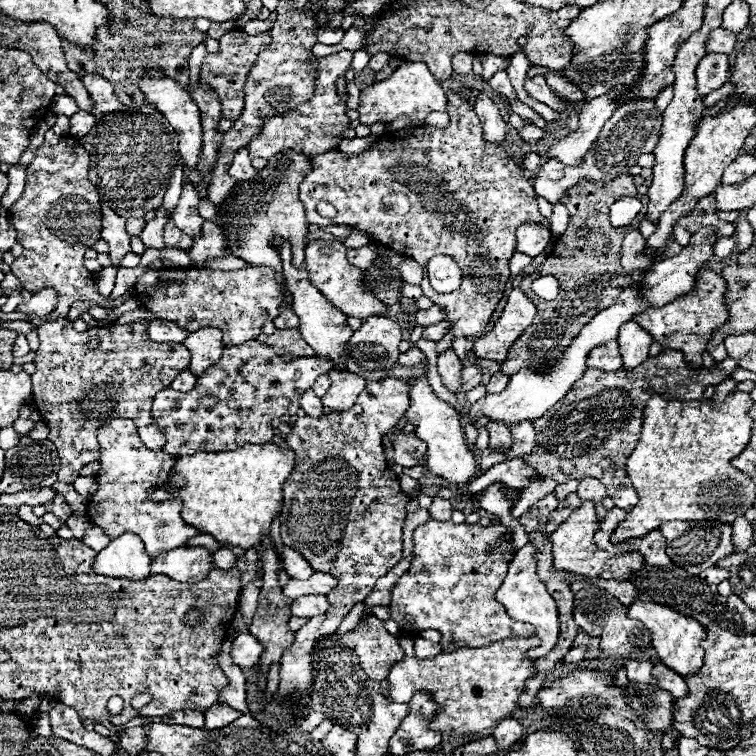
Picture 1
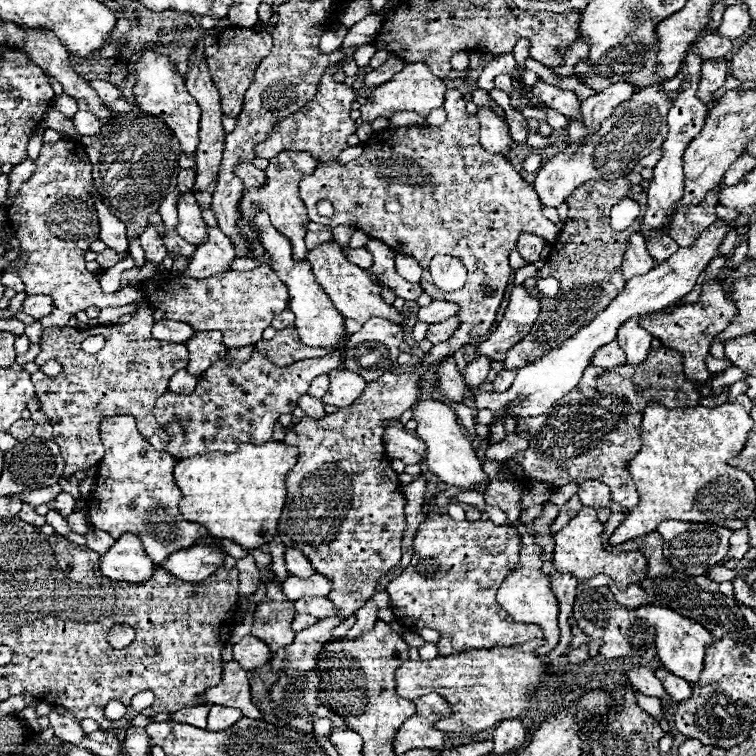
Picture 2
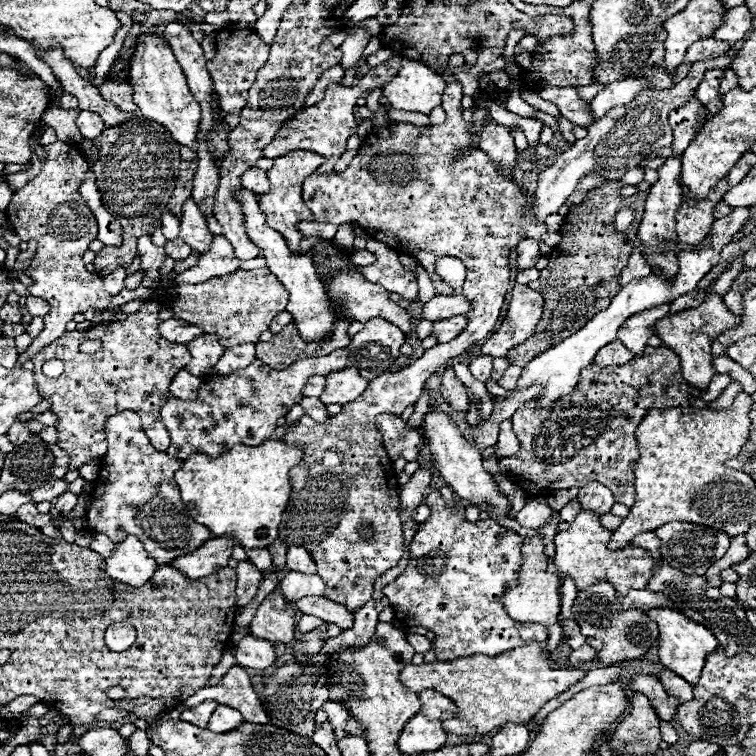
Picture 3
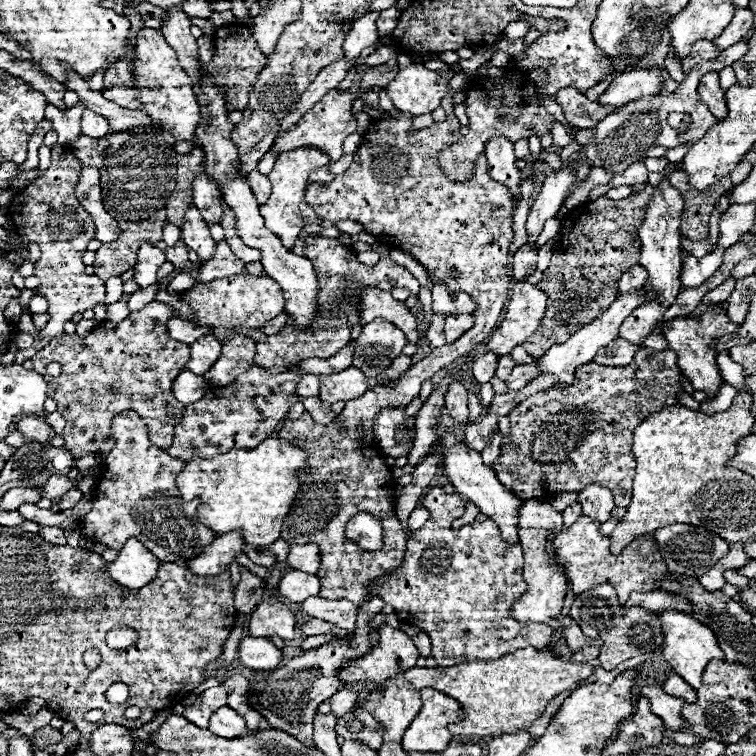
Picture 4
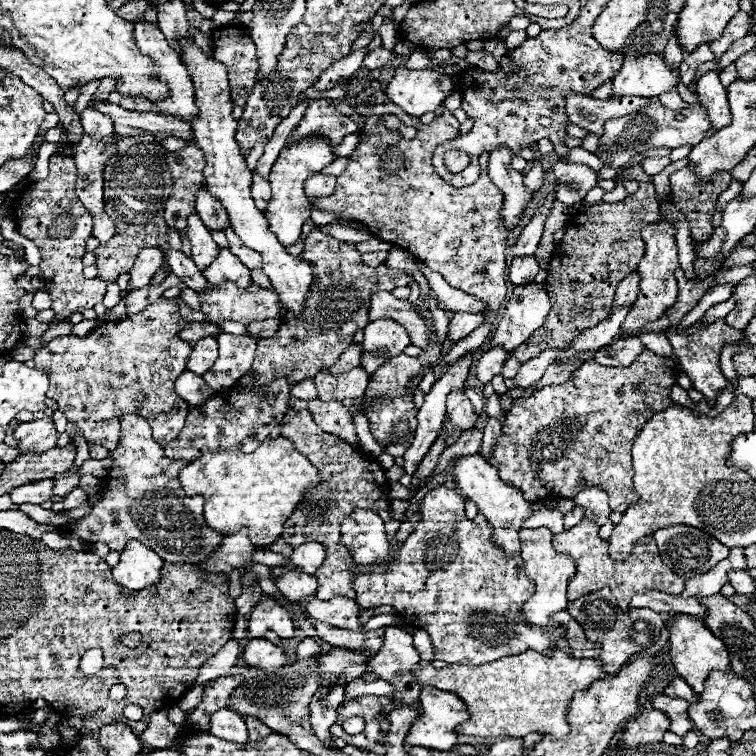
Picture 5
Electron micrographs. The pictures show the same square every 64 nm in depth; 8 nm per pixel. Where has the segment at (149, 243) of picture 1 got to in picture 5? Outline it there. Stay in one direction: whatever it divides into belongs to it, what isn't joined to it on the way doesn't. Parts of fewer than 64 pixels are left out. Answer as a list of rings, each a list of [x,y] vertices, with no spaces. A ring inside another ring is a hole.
[[[142,248],[134,268],[130,270],[130,284],[132,288],[144,288],[152,282],[156,270],[164,264],[164,256],[160,248]]]

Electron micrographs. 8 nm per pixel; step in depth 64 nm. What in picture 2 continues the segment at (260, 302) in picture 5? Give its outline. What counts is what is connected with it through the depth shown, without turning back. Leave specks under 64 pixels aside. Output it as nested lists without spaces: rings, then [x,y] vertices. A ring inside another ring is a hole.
[[[262,264],[250,272],[220,272],[210,278],[194,280],[178,276],[174,272],[162,274],[162,284],[158,278],[152,278],[152,286],[142,286],[146,300],[154,310],[164,310],[164,318],[192,324],[194,330],[220,330],[222,342],[228,348],[240,348],[256,344],[262,338],[266,326],[288,306],[288,290],[276,272]]]

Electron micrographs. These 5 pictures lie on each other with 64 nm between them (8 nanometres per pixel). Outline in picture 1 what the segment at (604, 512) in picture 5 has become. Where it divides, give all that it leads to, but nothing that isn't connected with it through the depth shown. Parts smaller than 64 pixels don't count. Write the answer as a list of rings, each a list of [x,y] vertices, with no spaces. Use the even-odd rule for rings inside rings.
[[[582,478],[578,484],[576,494],[580,496],[580,500],[590,500],[590,502],[600,502],[606,496],[606,488],[604,484],[600,484],[596,478]]]

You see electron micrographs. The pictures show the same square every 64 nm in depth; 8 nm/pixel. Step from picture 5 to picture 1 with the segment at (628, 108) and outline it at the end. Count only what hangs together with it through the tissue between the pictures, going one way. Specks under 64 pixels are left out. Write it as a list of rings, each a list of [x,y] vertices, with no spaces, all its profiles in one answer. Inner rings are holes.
[[[540,74],[540,76],[534,76],[534,78],[526,78],[526,84],[524,84],[524,88],[526,88],[526,92],[532,96],[532,98],[536,98],[538,102],[542,102],[542,104],[548,104],[550,108],[554,108],[554,110],[558,110],[560,106],[562,106],[562,102],[554,96],[554,92],[548,88],[548,84],[546,84],[546,78]]]

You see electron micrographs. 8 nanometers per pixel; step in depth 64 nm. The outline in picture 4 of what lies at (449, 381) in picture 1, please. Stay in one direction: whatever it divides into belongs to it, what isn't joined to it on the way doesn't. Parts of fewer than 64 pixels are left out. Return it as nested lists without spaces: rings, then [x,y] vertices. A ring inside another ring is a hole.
[[[462,382],[448,384],[446,408],[456,422],[468,422],[468,390]]]

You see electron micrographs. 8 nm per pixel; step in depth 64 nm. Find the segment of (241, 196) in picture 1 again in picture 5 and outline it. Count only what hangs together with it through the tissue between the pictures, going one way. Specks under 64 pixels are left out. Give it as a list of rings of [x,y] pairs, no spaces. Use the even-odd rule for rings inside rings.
[[[310,136],[304,140],[304,144],[296,144],[292,148],[282,148],[278,160],[272,166],[270,182],[272,182],[272,198],[268,202],[268,208],[264,216],[268,218],[268,228],[278,236],[278,240],[284,246],[292,246],[300,240],[302,226],[310,218],[310,202],[304,194],[304,182],[310,174],[320,172],[324,166],[328,166],[334,160],[334,152],[324,144],[322,140],[316,140],[316,136]]]

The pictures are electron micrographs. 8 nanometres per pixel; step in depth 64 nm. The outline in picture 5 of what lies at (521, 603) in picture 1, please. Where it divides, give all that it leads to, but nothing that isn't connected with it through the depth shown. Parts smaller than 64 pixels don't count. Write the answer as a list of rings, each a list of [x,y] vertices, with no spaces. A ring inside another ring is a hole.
[[[522,528],[520,530],[520,540],[522,540],[522,550],[520,552],[522,552],[522,558],[524,558],[524,570],[536,586],[534,594],[522,604],[522,616],[530,624],[552,626],[556,622],[550,620],[550,616],[556,614],[556,612],[566,610],[566,606],[568,606],[566,586],[568,586],[568,580],[572,580],[572,574],[574,574],[576,568],[574,568],[570,556],[564,556],[564,554],[560,554],[552,548],[552,532],[548,528],[536,528],[536,530]]]

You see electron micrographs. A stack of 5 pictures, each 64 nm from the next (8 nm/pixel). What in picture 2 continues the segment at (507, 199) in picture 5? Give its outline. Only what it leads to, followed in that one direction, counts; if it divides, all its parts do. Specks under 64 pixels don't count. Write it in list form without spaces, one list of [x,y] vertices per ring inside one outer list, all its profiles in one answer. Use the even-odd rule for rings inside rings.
[[[478,108],[476,116],[480,120],[480,144],[484,144],[488,152],[508,154],[512,146],[508,124],[490,108]]]

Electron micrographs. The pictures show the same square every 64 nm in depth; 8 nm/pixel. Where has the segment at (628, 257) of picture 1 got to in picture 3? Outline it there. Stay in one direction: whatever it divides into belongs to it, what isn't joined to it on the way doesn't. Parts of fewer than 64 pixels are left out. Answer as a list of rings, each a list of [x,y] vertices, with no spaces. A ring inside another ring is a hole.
[[[636,240],[634,242],[634,252],[630,254],[628,264],[620,274],[622,276],[620,284],[624,286],[624,284],[628,284],[628,280],[634,280],[634,278],[640,278],[640,276],[648,276],[648,272],[652,272],[652,268],[650,268],[650,264],[646,262],[646,258],[642,254],[642,242]]]

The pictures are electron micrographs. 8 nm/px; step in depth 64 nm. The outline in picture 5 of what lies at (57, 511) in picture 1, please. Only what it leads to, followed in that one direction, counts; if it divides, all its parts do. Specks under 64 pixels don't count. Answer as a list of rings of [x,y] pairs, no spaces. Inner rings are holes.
[[[74,488],[68,496],[64,496],[64,510],[70,510],[70,508],[78,508],[82,506],[84,502],[88,500],[86,492],[82,488]]]

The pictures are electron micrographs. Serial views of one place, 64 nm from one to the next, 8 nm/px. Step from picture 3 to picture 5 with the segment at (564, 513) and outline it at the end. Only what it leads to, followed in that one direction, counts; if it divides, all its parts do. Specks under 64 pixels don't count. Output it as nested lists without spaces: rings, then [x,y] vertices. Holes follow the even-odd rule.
[[[574,506],[566,516],[564,516],[564,528],[568,530],[568,528],[572,528],[572,526],[576,526],[580,520],[584,518],[584,510],[580,508],[580,506]]]

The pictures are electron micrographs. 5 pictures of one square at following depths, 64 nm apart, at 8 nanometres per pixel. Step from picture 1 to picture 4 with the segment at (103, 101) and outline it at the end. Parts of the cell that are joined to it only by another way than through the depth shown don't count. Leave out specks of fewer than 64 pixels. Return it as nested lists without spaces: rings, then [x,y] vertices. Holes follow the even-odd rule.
[[[112,86],[112,88],[104,88],[102,90],[104,98],[120,104],[122,108],[140,108],[140,102],[136,100],[136,88],[130,88],[130,86]]]

